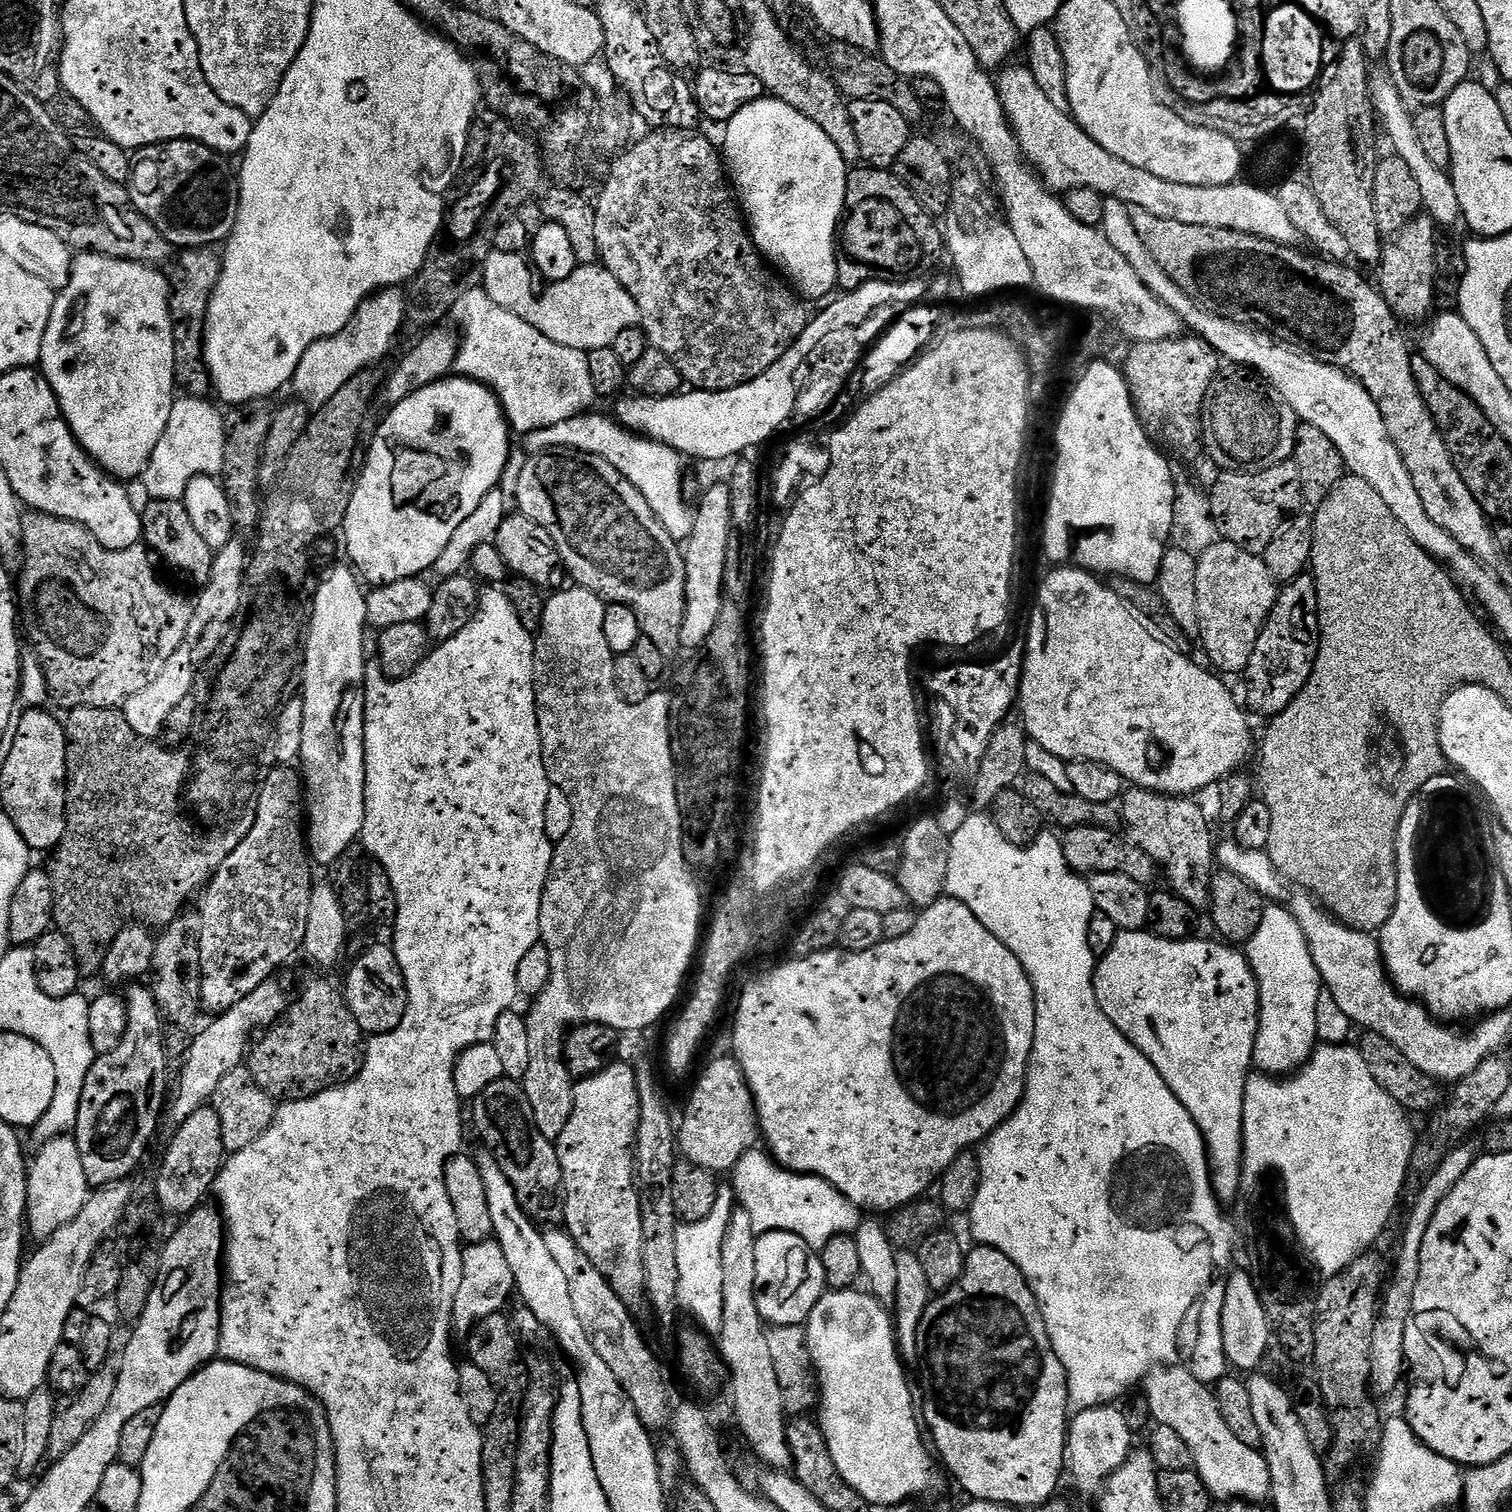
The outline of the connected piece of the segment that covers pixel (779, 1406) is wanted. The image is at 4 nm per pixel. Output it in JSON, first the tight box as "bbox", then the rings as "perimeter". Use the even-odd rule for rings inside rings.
{"bbox":[720,1207,794,1470],"perimeter":[[[735,1207],[723,1242],[723,1326],[720,1331],[723,1340],[720,1352],[730,1375],[730,1384],[732,1380],[732,1404],[736,1407],[737,1426],[748,1439],[749,1446],[768,1463],[769,1469],[788,1470],[794,1464],[787,1444],[788,1420],[770,1351],[769,1333],[758,1310],[754,1290],[757,1235],[748,1209]]]}

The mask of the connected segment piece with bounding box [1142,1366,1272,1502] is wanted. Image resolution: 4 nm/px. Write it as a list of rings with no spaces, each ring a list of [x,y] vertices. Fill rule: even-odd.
[[[1157,1366],[1142,1381],[1153,1421],[1182,1434],[1186,1446],[1190,1446],[1192,1451],[1194,1470],[1213,1497],[1220,1499],[1221,1496],[1224,1502],[1267,1501],[1272,1494],[1272,1478],[1263,1451],[1259,1447],[1246,1445],[1234,1434],[1211,1387],[1207,1388],[1194,1373],[1176,1367]]]

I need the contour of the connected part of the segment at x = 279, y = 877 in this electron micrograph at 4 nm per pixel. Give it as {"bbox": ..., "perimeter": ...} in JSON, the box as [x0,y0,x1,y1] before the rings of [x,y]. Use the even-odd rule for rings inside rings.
{"bbox":[202,766,314,1014],"perimeter":[[[277,766],[273,770],[273,774],[268,780],[267,791],[264,791],[263,805],[259,807],[256,821],[250,830],[250,834],[246,834],[246,838],[234,849],[230,854],[230,858],[226,858],[226,862],[222,862],[222,866],[216,870],[216,875],[212,877],[204,894],[206,896],[204,898],[204,908],[202,907],[204,918],[204,925],[202,926],[202,974],[204,975],[202,998],[204,999],[205,1009],[209,1013],[223,1014],[238,1002],[242,1002],[242,998],[246,998],[254,990],[258,990],[258,986],[262,986],[266,981],[273,979],[277,975],[275,972],[296,951],[299,953],[303,949],[304,939],[306,938],[306,926],[310,918],[310,902],[312,901],[312,890],[314,887],[314,879],[312,880],[314,864],[310,859],[306,843],[306,793],[304,791],[304,781],[301,773],[295,767],[293,768],[292,766]]]}

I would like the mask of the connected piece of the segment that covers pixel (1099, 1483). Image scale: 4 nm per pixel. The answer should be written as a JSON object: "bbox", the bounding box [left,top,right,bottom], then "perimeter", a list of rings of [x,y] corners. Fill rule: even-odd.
{"bbox":[1066,1404,1134,1493],"perimeter":[[[1100,1404],[1096,1408],[1083,1408],[1071,1417],[1068,1425],[1066,1468],[1084,1492],[1099,1493],[1104,1483],[1128,1460],[1134,1451],[1132,1428],[1128,1420],[1112,1404]]]}

